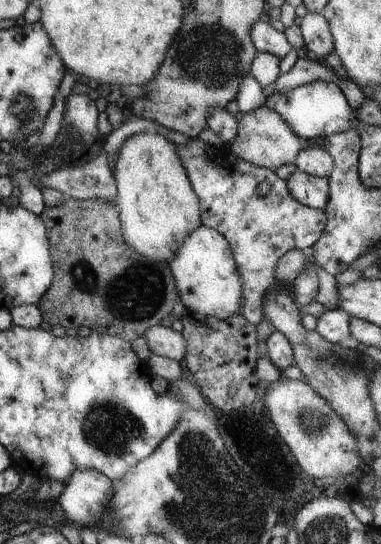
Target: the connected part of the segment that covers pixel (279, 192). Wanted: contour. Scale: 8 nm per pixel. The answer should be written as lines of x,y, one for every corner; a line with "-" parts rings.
199,136
190,139
186,144
176,144
175,147
185,166
188,180
199,198
201,224
217,230
229,242
243,286
240,315
256,327
264,318
262,303
265,294
277,283
275,272
280,258
289,250
313,247
324,232
326,213
324,209
300,204
290,194
286,181
278,177
274,170
257,167
242,159
237,162
228,162
228,158
224,160
222,156
226,156
228,152
225,147
208,145

